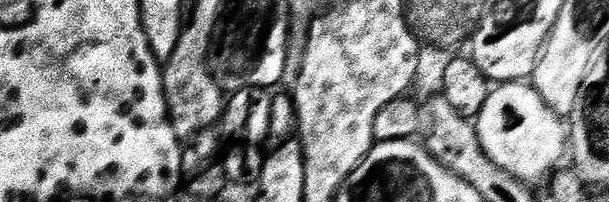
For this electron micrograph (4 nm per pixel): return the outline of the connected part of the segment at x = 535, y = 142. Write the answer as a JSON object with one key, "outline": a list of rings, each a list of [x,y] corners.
{"outline":[[[528,81],[493,86],[486,97],[486,105],[482,105],[479,115],[474,119],[481,149],[488,155],[490,161],[525,185],[540,183],[544,178],[545,182],[561,166],[560,158],[563,155],[565,158],[566,155],[566,131],[565,128],[564,131],[560,128],[560,123],[562,123],[561,116],[548,108],[535,87]]]}

